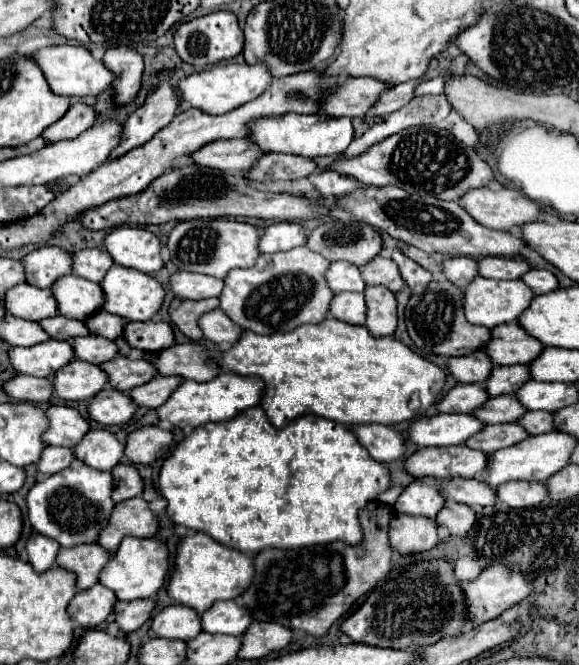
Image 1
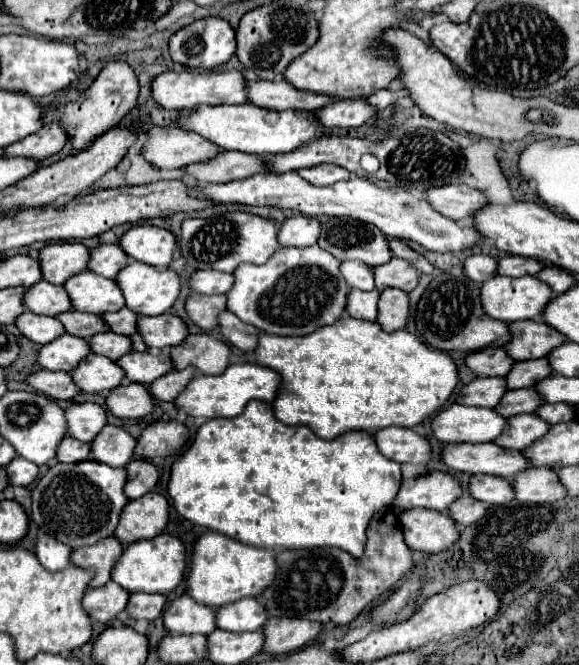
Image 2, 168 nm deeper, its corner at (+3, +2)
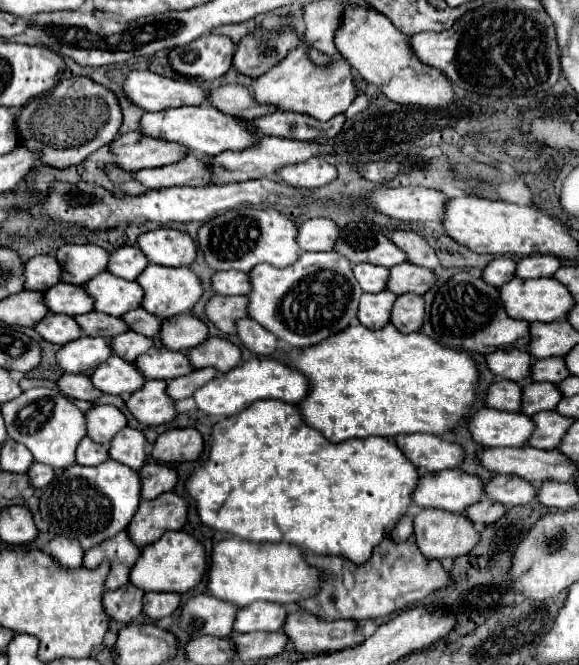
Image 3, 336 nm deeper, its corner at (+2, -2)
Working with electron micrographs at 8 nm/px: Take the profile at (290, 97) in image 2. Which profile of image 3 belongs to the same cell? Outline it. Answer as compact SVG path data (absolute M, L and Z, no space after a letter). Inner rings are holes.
M226 84L212 90L212 106L218 106L226 114L248 120L256 120L260 116L268 116L280 110L276 106L258 104L256 98L252 96L252 90L242 84ZM218 104L234 104L234 106L218 106Z

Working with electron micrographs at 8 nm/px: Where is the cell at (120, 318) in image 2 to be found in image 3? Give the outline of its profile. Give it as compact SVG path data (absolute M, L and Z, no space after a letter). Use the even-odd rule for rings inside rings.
M136 308L136 310L130 310L122 316L122 320L128 324L128 328L132 332L138 332L138 334L144 334L148 338L152 338L154 334L158 334L160 330L160 322L148 314L144 308Z

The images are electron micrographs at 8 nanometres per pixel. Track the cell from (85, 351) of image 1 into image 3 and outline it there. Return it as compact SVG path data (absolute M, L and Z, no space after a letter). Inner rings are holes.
M124 332L124 334L118 334L110 340L110 348L112 348L112 354L114 356L120 356L122 360L126 362L132 362L136 360L140 354L144 354L148 348L152 346L152 340L150 338L144 338L142 334L130 334L130 332Z

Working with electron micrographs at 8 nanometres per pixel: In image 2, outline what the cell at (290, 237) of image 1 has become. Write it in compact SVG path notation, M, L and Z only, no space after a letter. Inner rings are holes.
M293 216L287 218L279 230L279 244L281 246L313 246L319 238L321 224L313 216Z

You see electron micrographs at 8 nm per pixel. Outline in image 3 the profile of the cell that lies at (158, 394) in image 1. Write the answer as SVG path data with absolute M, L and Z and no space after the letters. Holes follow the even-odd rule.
M202 368L202 370L194 370L186 376L180 376L180 378L174 378L168 382L168 388L166 388L166 394L176 402L176 400L182 400L182 398L190 398L200 386L204 386L206 382L210 382L210 378L216 376L216 370L212 368Z

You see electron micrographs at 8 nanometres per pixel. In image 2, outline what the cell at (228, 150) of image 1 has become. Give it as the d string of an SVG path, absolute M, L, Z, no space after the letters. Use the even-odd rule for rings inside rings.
M155 126L147 132L147 140L141 146L141 156L157 168L185 169L187 164L205 162L213 158L219 146L205 142L203 136L195 132L185 132L181 128Z

